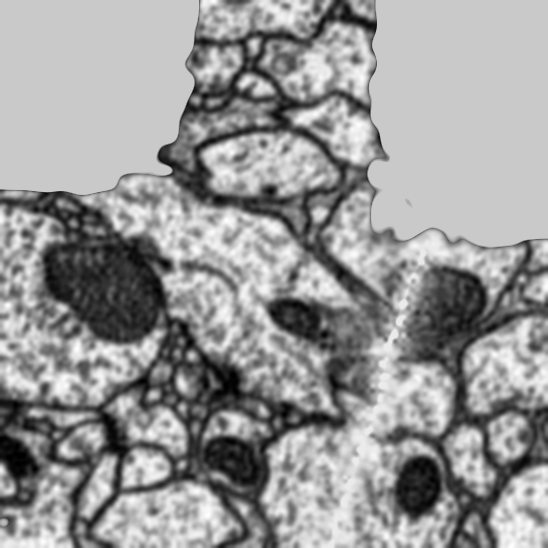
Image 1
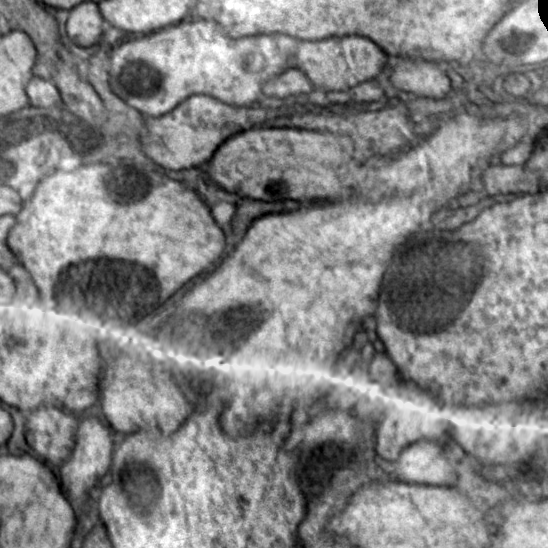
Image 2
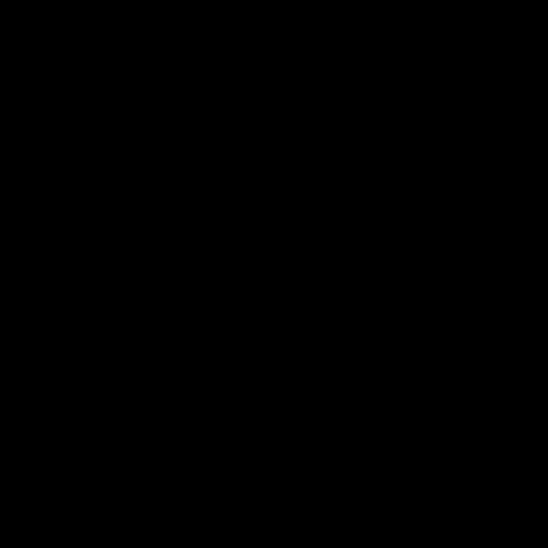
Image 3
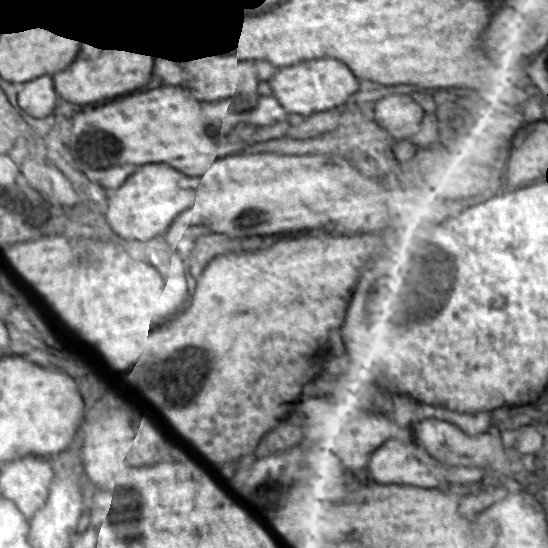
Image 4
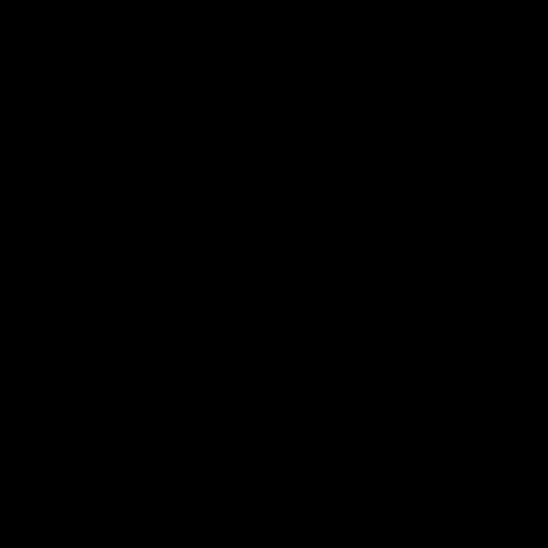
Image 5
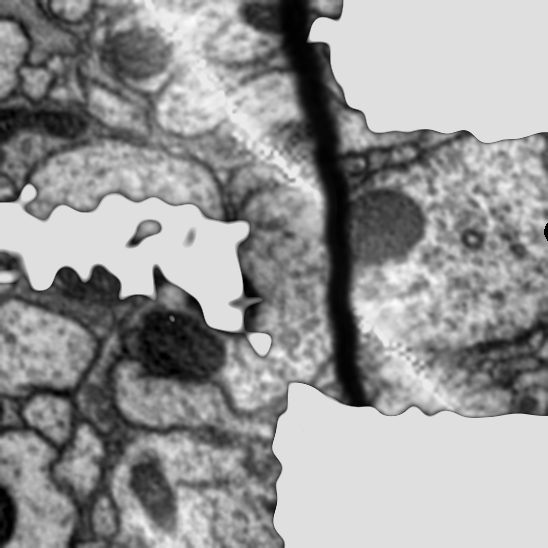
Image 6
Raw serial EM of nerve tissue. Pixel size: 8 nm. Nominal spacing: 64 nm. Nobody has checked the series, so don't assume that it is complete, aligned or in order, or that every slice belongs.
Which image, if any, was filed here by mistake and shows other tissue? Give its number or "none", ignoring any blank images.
none

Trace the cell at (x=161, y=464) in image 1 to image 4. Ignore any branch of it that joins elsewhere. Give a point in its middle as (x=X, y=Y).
(x=396, y=461)

